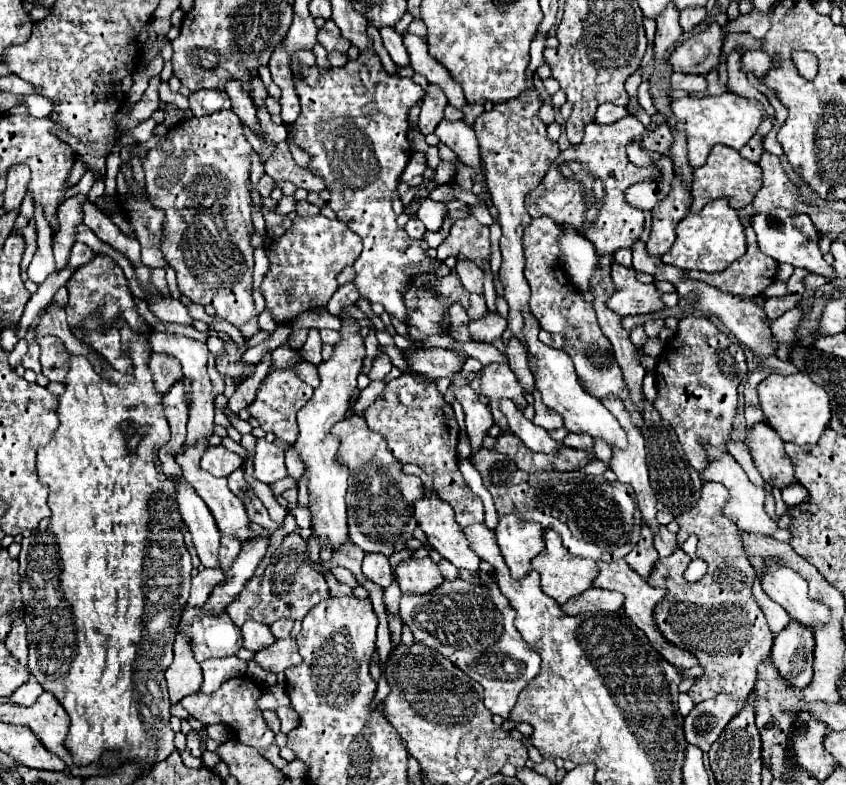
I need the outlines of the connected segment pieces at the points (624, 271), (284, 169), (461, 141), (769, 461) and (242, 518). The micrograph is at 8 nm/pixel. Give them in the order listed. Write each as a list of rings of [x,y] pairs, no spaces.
[[[612,264],[612,280],[616,292],[608,300],[608,308],[620,316],[626,314],[646,314],[664,308],[660,292],[654,284],[642,284],[636,280],[634,268],[624,268],[622,264]]]
[[[280,142],[274,150],[274,156],[268,160],[266,164],[266,174],[274,180],[274,182],[292,182],[298,188],[310,190],[310,192],[320,192],[324,190],[324,182],[322,178],[318,178],[316,174],[310,172],[310,168],[300,168],[296,164],[296,160],[292,158],[288,144]]]
[[[442,120],[436,126],[434,132],[440,142],[444,142],[450,150],[454,150],[462,162],[472,166],[476,170],[476,180],[471,191],[476,195],[482,191],[483,174],[480,172],[480,150],[478,150],[478,140],[476,134],[470,126],[466,126],[462,120],[458,122],[446,122]]]
[[[766,422],[754,424],[748,438],[750,438],[750,456],[758,472],[770,486],[782,490],[798,482],[794,474],[794,464],[784,450],[784,442]]]
[[[202,438],[202,440],[198,440],[196,444],[184,444],[182,452],[178,452],[178,454],[174,456],[176,462],[182,466],[182,476],[184,476],[184,480],[186,480],[186,482],[198,492],[198,496],[208,504],[208,510],[212,512],[212,516],[216,518],[218,528],[220,528],[224,534],[238,536],[242,542],[248,540],[248,538],[254,538],[256,534],[248,530],[250,520],[248,520],[248,516],[246,516],[246,508],[244,508],[244,504],[240,502],[240,498],[228,488],[226,478],[216,478],[216,476],[212,476],[212,474],[208,474],[206,470],[200,468],[200,458],[202,458],[206,446],[208,446],[208,440]]]

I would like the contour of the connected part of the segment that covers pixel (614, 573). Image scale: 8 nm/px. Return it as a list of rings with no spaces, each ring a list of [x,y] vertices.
[[[616,560],[616,562],[600,562],[598,564],[600,566],[600,574],[596,576],[596,582],[594,582],[594,586],[598,586],[598,588],[606,588],[606,590],[616,590],[616,592],[622,592],[624,594],[624,598],[626,598],[626,616],[636,624],[636,626],[640,626],[640,630],[644,630],[646,632],[646,636],[648,636],[648,640],[652,642],[652,646],[656,648],[656,650],[660,650],[660,654],[664,654],[664,658],[668,658],[668,662],[672,662],[674,666],[684,666],[684,668],[692,668],[692,666],[696,666],[698,664],[698,658],[694,656],[694,654],[690,654],[688,650],[684,650],[684,648],[678,648],[678,646],[674,646],[672,642],[668,642],[664,636],[662,636],[662,632],[658,630],[658,626],[656,626],[656,622],[654,622],[654,610],[656,610],[656,606],[658,606],[658,602],[666,596],[664,594],[664,590],[662,588],[652,588],[646,580],[642,580],[624,560]]]

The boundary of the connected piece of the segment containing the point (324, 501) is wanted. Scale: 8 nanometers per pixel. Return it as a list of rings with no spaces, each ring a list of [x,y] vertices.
[[[342,316],[344,326],[342,342],[334,346],[334,356],[318,366],[320,374],[320,386],[314,390],[314,396],[310,402],[304,404],[304,408],[298,412],[298,438],[294,442],[294,448],[300,452],[300,458],[304,462],[304,474],[308,478],[308,496],[310,504],[308,510],[312,514],[312,530],[318,538],[320,548],[330,548],[332,552],[346,546],[350,542],[348,536],[348,516],[346,516],[346,490],[348,490],[348,470],[336,462],[336,452],[340,446],[340,440],[332,434],[332,426],[346,418],[346,412],[350,408],[350,394],[356,388],[356,378],[362,368],[364,360],[364,340],[358,336],[356,320],[350,316]]]

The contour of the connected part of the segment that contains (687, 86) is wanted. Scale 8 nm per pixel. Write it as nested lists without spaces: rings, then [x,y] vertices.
[[[672,74],[672,88],[674,90],[684,90],[684,92],[706,92],[708,82],[704,76],[696,76],[696,74]]]

